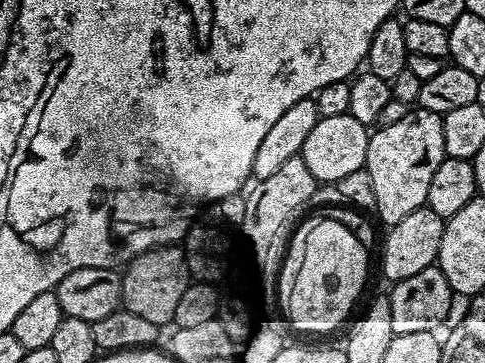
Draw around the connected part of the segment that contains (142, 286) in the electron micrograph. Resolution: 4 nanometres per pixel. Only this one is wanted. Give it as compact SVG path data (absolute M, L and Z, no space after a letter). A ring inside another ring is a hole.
M180 247L152 248L151 251L129 261L124 269L121 278L121 298L128 311L139 314L139 318L147 318L147 322L164 326L172 321L175 305L190 282L189 262Z

